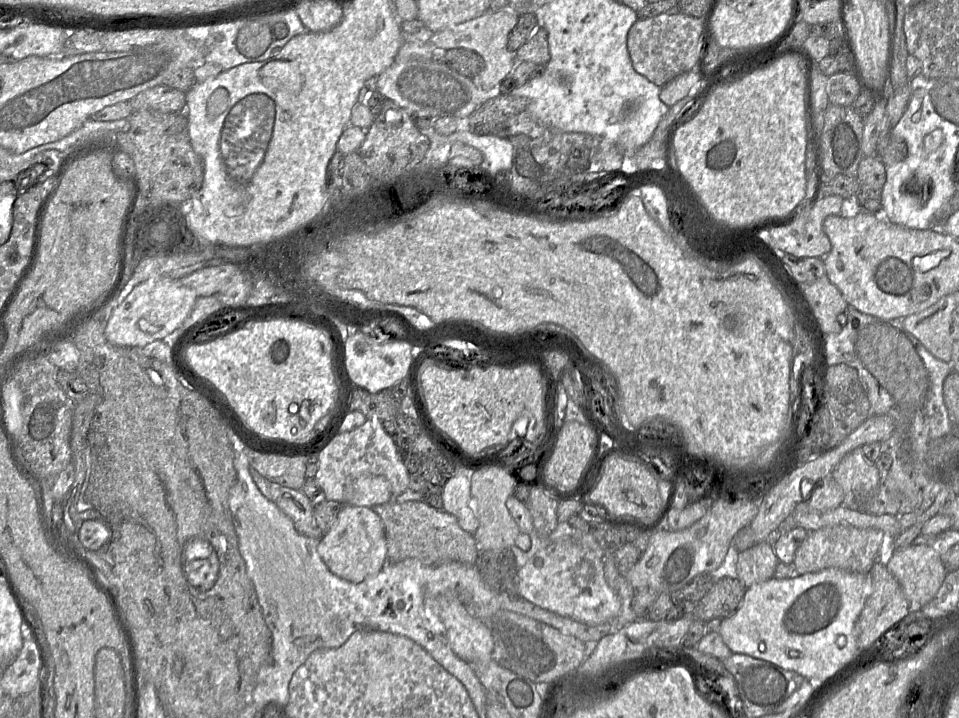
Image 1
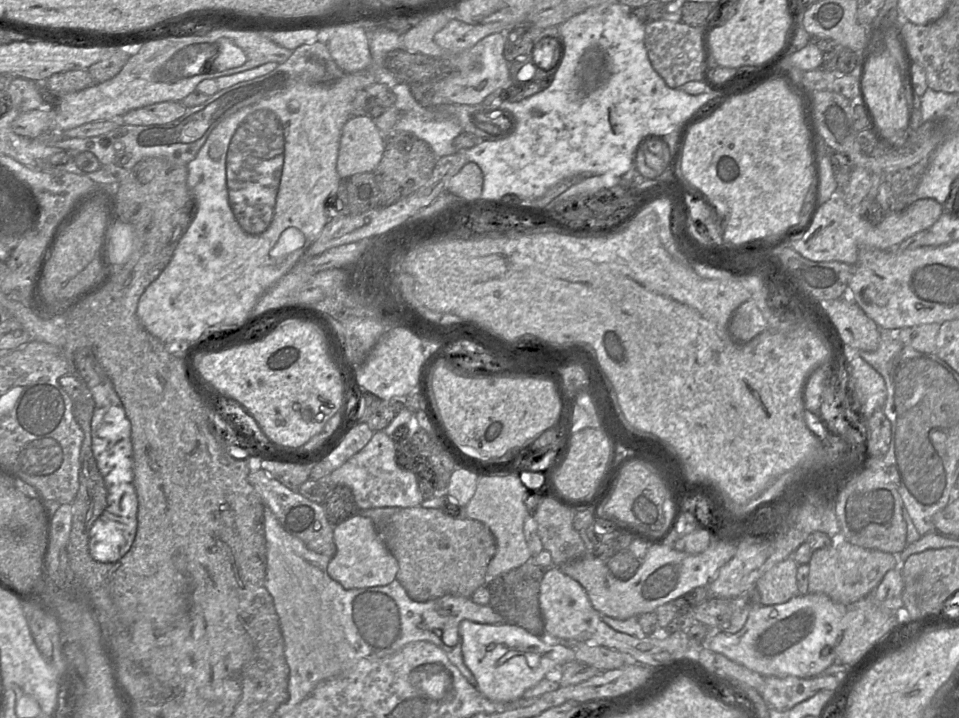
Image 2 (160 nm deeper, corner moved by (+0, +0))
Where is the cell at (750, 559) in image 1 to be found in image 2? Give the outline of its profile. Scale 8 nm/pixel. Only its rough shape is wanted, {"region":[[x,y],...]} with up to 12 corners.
{"region":[[778,562],[756,582],[762,605],[798,594],[798,563]]}

